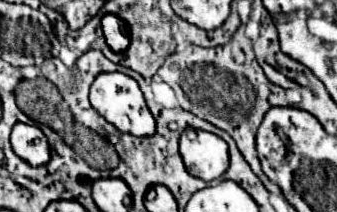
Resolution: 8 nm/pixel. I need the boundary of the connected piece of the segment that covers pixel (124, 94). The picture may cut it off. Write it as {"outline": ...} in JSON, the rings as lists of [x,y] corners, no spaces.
{"outline":[[[99,73],[91,85],[89,101],[91,101],[93,109],[101,117],[105,117],[111,125],[115,125],[121,133],[131,133],[137,137],[155,133],[155,119],[145,105],[145,99],[143,99],[143,93],[141,93],[137,81],[123,73]]]}

